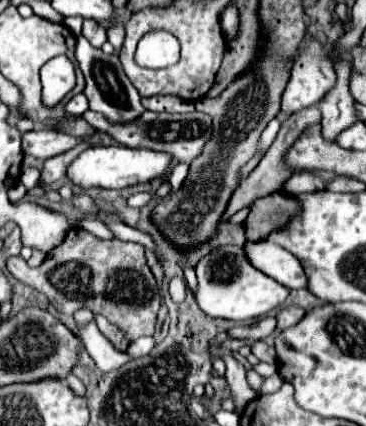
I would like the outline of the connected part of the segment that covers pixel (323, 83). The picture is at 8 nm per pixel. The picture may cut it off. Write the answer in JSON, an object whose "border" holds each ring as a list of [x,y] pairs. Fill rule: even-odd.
{"border":[[[310,41],[292,67],[288,87],[282,97],[282,111],[292,115],[306,107],[316,107],[336,87],[336,73],[330,57],[318,41]]]}

